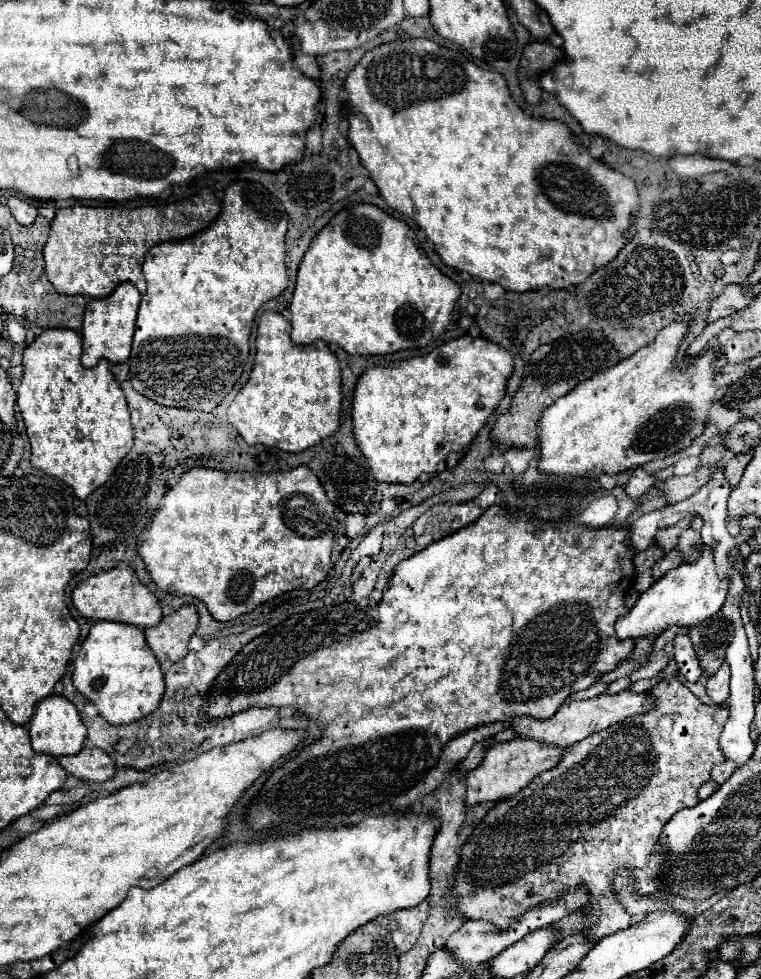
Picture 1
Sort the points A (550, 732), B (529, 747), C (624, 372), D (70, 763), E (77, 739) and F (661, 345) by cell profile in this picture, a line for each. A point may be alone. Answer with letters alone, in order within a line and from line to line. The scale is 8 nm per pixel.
A
B
C F
D
E

